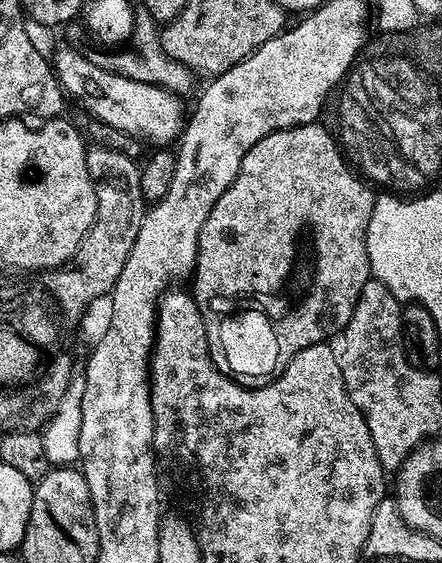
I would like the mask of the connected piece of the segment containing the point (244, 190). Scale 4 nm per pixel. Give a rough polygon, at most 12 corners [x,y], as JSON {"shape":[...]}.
{"shape":[[323,123],[266,134],[214,202],[190,291],[278,368],[343,333],[373,189]]}

